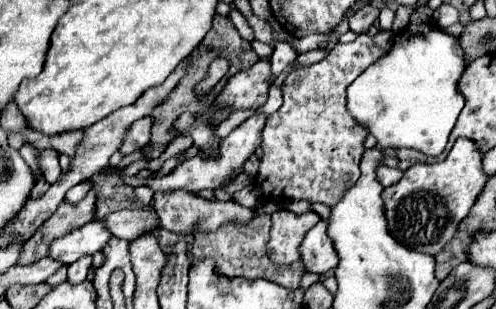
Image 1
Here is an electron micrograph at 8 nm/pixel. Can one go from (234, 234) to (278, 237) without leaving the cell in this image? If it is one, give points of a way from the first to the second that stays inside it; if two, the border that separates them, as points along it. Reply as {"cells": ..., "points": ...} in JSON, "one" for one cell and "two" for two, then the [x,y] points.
{"cells":"two","points":[[271,216],[272,224],[269,232],[269,241],[266,245],[269,258],[275,264],[280,265],[300,261]]}

